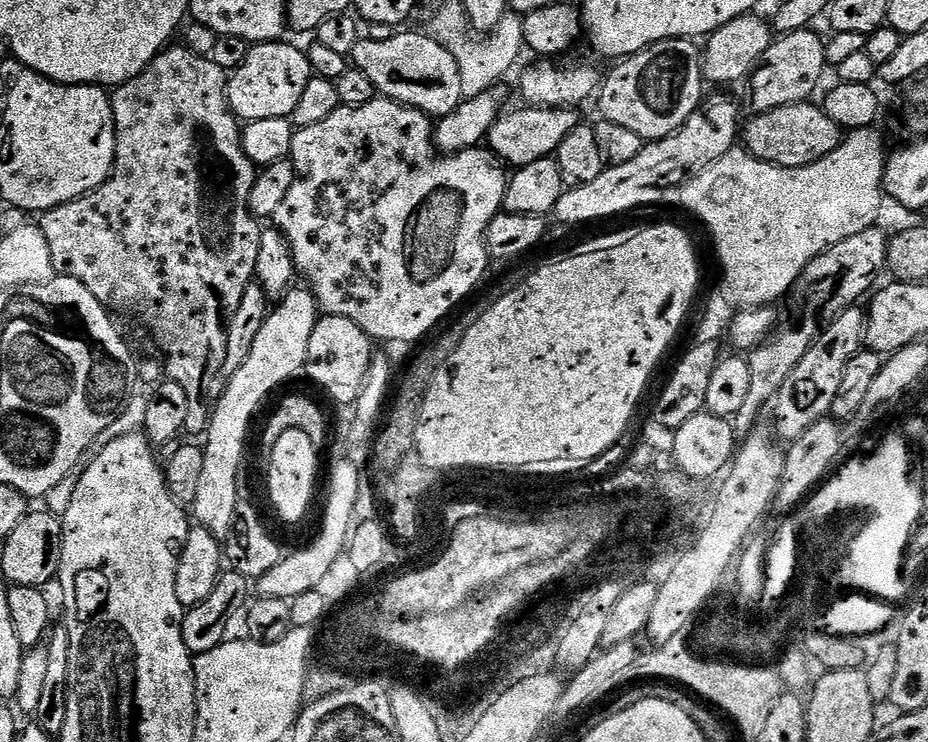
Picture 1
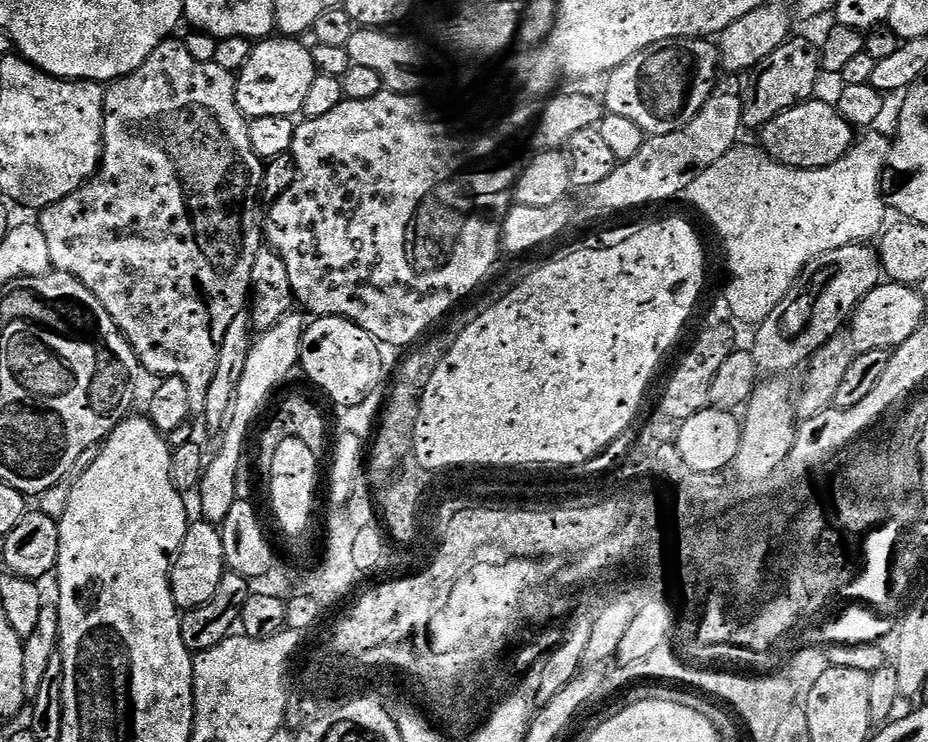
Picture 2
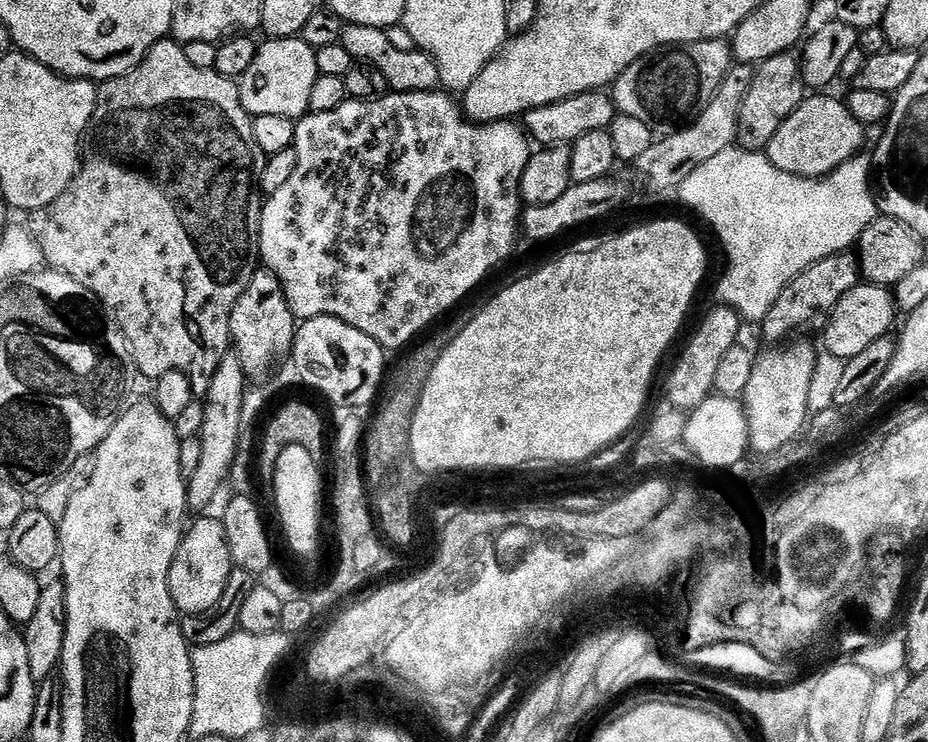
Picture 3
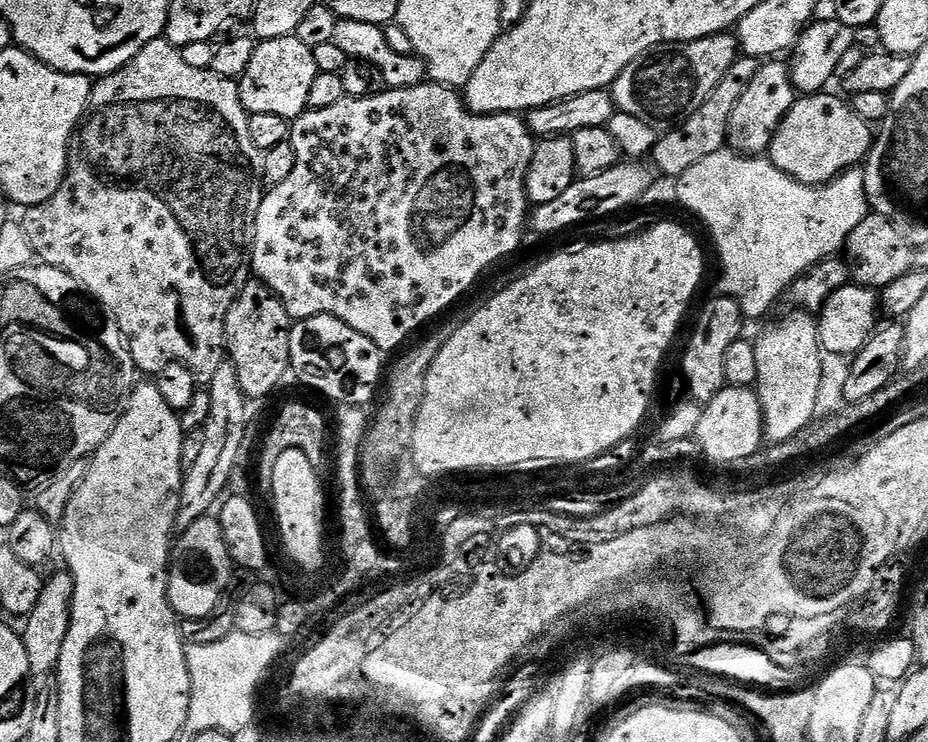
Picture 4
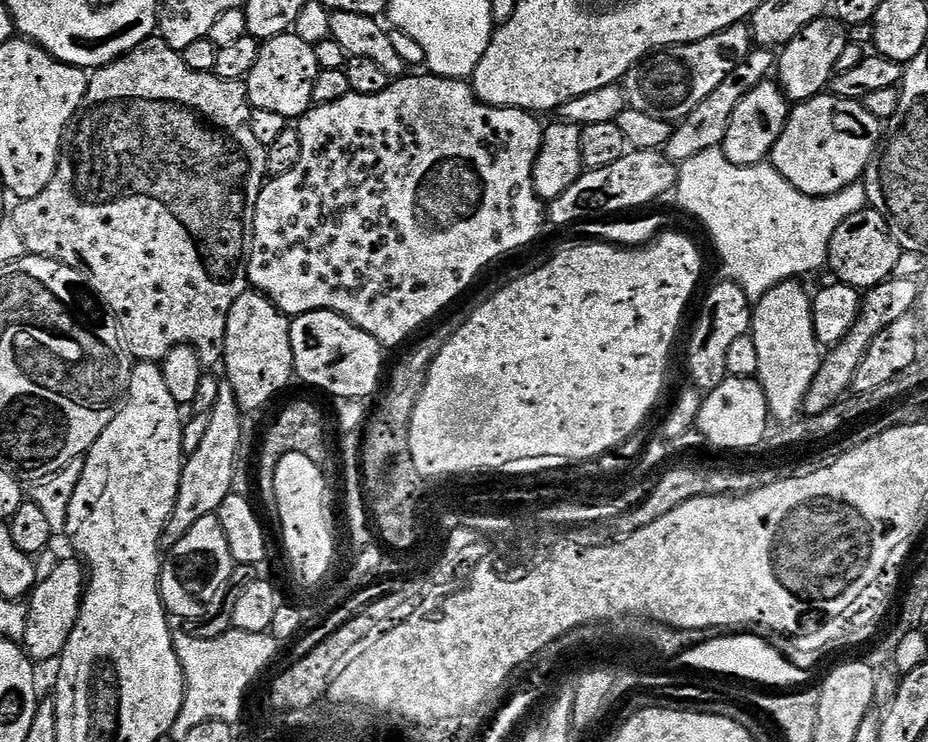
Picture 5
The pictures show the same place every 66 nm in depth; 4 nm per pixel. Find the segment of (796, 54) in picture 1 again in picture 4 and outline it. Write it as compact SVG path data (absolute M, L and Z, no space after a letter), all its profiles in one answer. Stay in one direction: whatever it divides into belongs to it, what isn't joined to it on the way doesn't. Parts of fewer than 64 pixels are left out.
M772 58L761 63L758 74L754 74L746 94L738 98L738 106L734 106L734 114L730 114L728 127L727 147L733 152L739 152L742 156L760 156L767 153L780 123L796 104L798 91L792 82L789 65L779 62L779 59Z

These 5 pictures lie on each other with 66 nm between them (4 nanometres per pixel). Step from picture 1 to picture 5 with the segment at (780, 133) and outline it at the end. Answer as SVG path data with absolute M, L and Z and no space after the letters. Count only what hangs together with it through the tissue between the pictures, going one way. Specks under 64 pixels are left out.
M819 94L789 111L786 126L772 148L770 163L782 174L788 188L797 188L807 196L829 196L863 177L881 147L880 128L882 121L874 118L861 101Z

